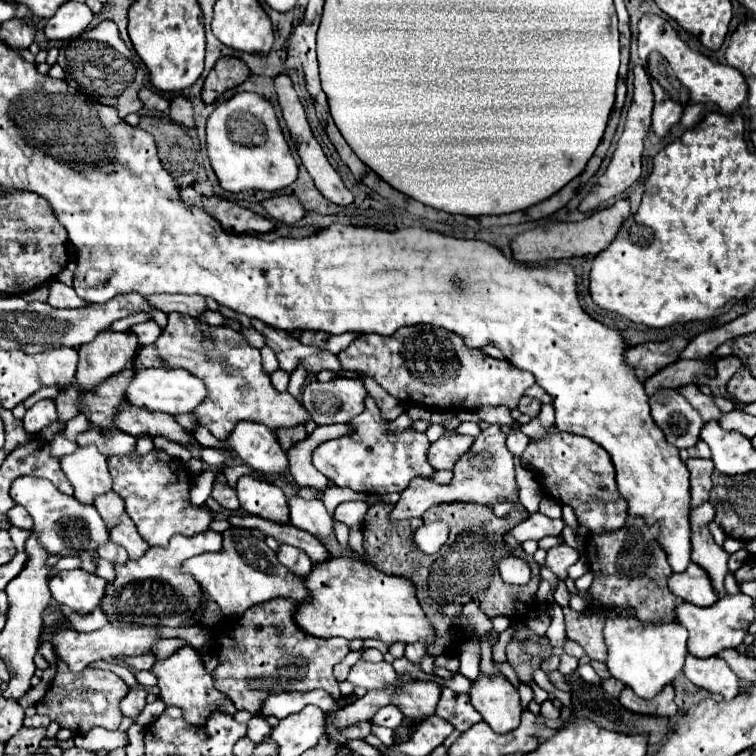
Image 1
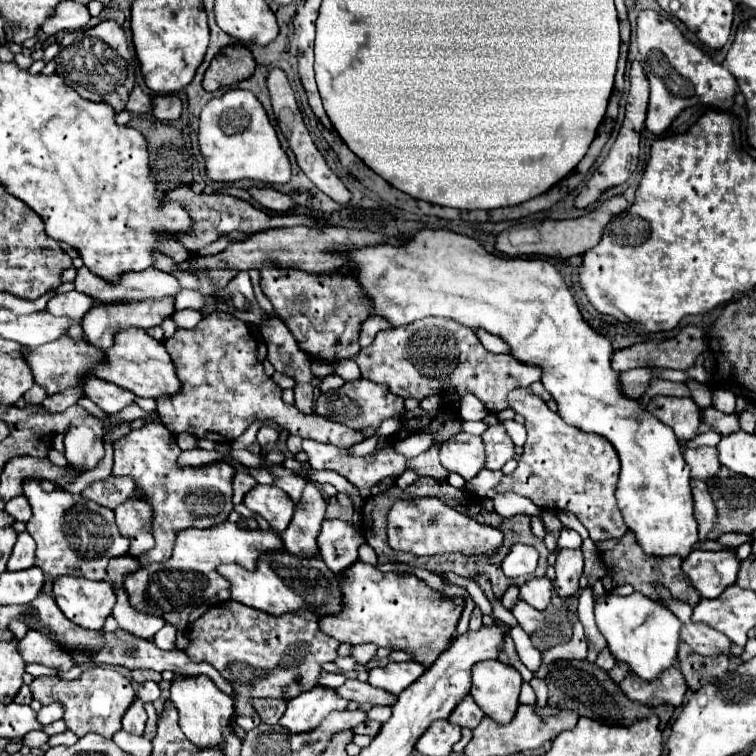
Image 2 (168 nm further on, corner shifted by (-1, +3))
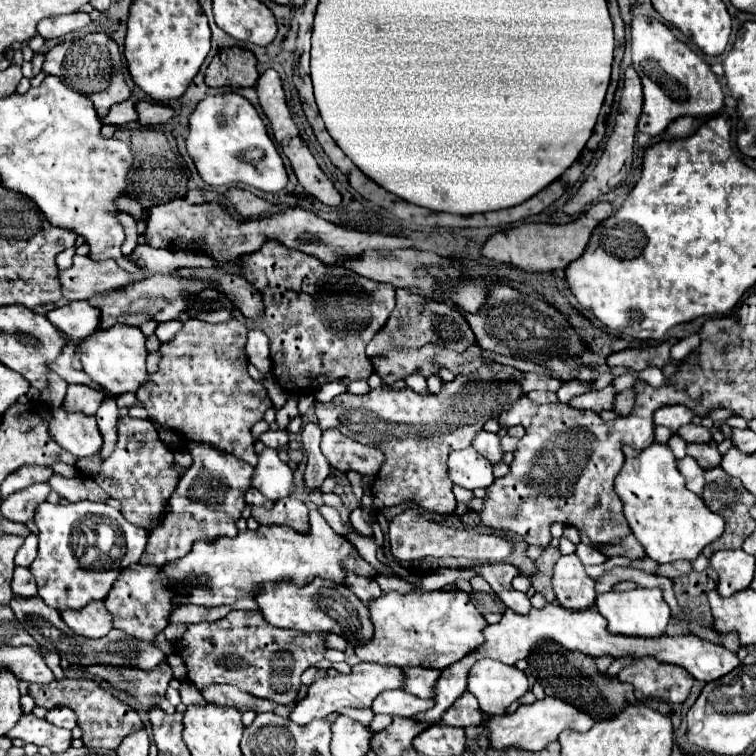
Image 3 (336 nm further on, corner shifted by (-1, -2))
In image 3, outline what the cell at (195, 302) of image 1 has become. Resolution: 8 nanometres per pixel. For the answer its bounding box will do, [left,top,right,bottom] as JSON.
[58,255,132,301]

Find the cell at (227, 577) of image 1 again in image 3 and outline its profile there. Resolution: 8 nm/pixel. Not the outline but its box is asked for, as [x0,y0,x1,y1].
[254,577,372,655]

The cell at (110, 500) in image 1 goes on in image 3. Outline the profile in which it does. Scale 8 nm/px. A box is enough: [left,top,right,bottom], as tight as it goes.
[50,475,110,503]

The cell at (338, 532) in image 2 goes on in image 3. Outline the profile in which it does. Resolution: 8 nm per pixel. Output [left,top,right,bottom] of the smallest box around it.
[346,571,382,603]

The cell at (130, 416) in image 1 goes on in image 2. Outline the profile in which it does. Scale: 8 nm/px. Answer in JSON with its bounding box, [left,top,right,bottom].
[84,374,134,414]

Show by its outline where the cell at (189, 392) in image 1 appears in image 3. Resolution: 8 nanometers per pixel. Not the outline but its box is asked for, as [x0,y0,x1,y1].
[82,325,150,395]

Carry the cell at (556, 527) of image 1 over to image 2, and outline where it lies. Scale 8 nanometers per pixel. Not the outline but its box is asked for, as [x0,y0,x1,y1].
[558,530,582,548]

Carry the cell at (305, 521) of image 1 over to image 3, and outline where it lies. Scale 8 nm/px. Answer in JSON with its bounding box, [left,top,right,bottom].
[252,447,294,501]

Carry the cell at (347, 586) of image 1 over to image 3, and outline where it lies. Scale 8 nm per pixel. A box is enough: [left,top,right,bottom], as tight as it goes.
[356,591,486,669]

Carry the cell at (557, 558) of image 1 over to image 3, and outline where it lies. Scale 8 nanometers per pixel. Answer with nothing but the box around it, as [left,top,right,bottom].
[552,555,594,609]

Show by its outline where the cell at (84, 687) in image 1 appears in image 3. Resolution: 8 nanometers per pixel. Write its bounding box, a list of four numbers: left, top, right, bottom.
[28,679,142,749]

